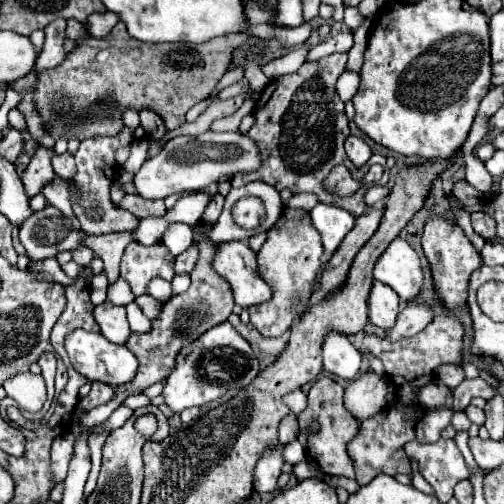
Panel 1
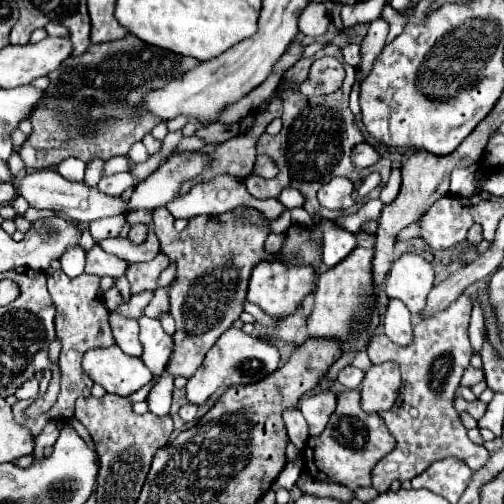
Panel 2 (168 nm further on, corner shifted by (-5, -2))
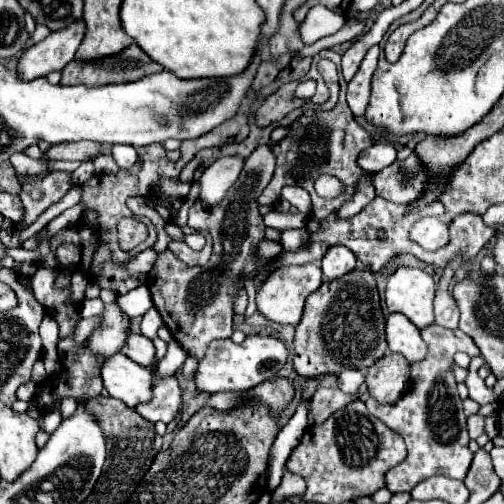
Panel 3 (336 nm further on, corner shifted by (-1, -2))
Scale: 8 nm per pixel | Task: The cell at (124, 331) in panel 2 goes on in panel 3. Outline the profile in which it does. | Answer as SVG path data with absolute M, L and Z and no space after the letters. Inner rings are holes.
M129 334L129 344L123 354L141 366L155 366L155 346L143 334Z

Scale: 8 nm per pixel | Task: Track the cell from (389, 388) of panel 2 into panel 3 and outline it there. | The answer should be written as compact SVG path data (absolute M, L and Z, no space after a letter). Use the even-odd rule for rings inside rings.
M401 354L381 358L367 372L369 394L381 404L397 402L409 388L409 366L411 364Z

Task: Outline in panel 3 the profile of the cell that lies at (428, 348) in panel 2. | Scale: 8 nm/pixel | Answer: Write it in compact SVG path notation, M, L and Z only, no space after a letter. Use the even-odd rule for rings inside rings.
M433 324L421 330L429 354L423 362L411 364L411 390L399 398L395 404L375 404L373 398L367 398L367 408L373 416L383 420L391 430L401 434L407 444L407 458L401 466L395 466L387 474L387 488L391 494L409 492L419 482L443 474L453 480L463 480L471 466L471 450L469 450L469 434L467 434L467 418L463 414L463 404L457 394L457 382L453 378L451 366L453 356L457 350L479 350L471 338L457 330L443 330L441 326Z

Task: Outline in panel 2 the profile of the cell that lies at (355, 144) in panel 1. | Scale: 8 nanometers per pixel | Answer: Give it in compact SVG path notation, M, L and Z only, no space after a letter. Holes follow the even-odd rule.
M361 142L361 144L357 144L357 146L353 148L351 160L353 160L355 170L365 170L365 168L373 166L373 164L379 160L379 152L377 152L371 144Z

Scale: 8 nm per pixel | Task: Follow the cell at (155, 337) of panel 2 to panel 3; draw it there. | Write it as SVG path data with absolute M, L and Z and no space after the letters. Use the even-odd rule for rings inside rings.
M149 308L141 320L141 334L147 336L149 340L153 340L157 336L157 330L161 324L163 324L163 320L161 320L161 314L157 312L157 308Z

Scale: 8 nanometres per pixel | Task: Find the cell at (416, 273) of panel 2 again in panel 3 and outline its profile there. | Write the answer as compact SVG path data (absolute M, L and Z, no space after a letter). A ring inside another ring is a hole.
M399 268L389 276L385 296L389 312L405 314L419 328L435 324L435 282L427 272L419 268Z

